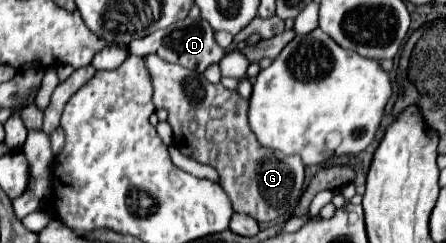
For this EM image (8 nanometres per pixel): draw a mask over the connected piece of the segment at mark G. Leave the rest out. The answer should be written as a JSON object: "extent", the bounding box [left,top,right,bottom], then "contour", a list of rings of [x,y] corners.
{"extent":[143,54,305,226],"contour":[[[149,54],[149,56],[143,56],[143,60],[147,66],[149,78],[153,82],[153,104],[157,110],[163,108],[169,112],[167,122],[173,128],[173,144],[179,146],[179,150],[185,156],[189,156],[201,164],[209,164],[217,170],[219,184],[225,190],[225,194],[229,196],[233,210],[255,218],[261,226],[271,222],[271,218],[281,218],[281,216],[285,216],[285,212],[293,212],[293,208],[297,206],[297,202],[303,194],[305,166],[299,156],[285,156],[277,150],[259,146],[259,142],[247,122],[249,100],[241,98],[235,90],[223,88],[223,84],[207,82],[205,76],[195,74],[195,70],[187,70],[187,68],[171,64],[171,62],[163,62],[159,56]]]}

